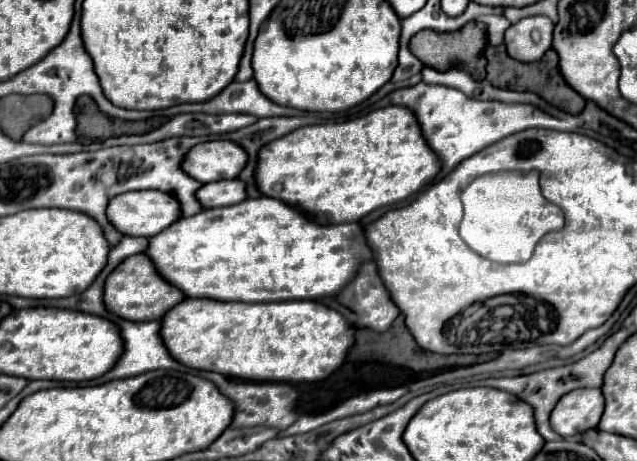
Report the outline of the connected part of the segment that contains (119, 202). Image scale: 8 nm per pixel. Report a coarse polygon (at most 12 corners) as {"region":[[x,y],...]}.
{"region":[[129,191],[109,201],[123,235],[155,237],[181,219],[163,191]]}

